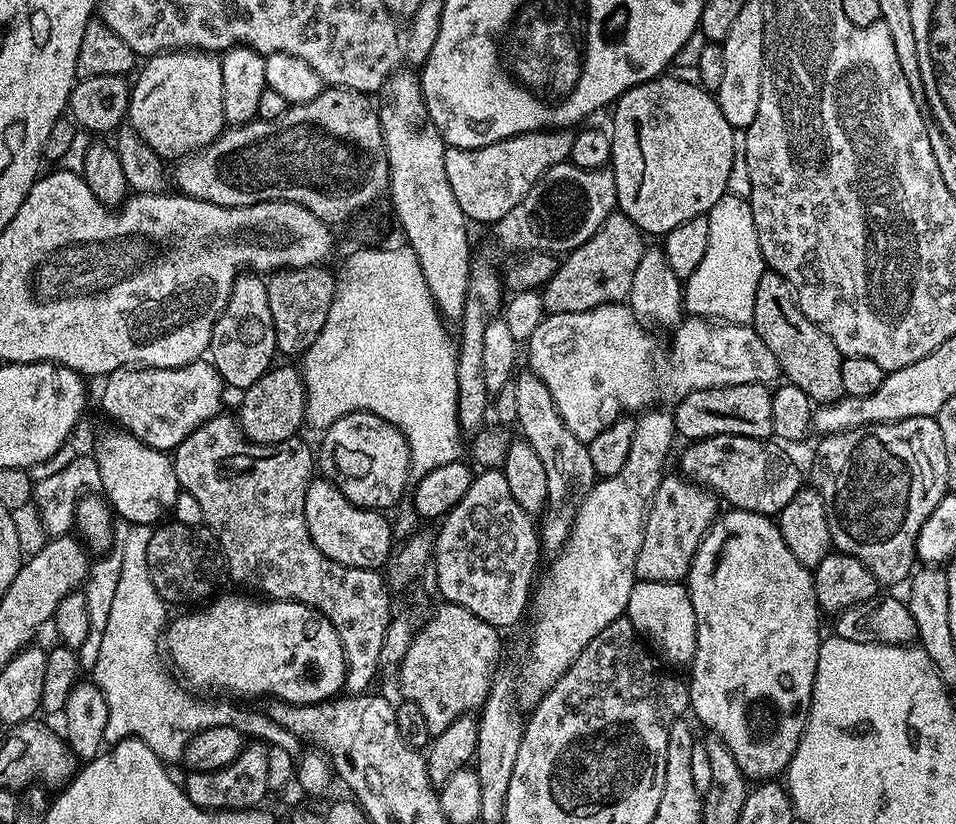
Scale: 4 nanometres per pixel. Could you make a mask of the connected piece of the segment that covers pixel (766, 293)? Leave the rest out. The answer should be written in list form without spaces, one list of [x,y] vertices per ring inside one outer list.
[[[771,270],[765,271],[754,298],[754,318],[750,327],[762,342],[766,342],[766,346],[770,346],[783,379],[798,386],[798,390],[806,393],[817,405],[831,404],[845,395],[845,357],[841,356],[836,343],[817,324],[810,322],[810,318],[806,318],[786,277]]]

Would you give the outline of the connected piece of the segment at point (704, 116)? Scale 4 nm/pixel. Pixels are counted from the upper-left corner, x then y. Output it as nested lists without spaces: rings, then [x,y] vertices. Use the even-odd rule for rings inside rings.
[[[669,74],[637,84],[623,95],[625,108],[616,112],[622,120],[620,128],[611,129],[612,160],[620,163],[614,168],[618,208],[629,222],[649,237],[663,237],[670,230],[690,222],[690,218],[705,215],[728,192],[730,172],[734,166],[734,146],[737,133],[720,109],[715,95],[699,83],[675,80]]]

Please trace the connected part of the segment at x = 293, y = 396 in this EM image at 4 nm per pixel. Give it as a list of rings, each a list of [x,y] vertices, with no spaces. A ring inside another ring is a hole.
[[[284,364],[279,366],[273,366],[265,372],[262,378],[255,380],[249,388],[243,389],[242,395],[244,396],[240,400],[240,414],[238,413],[238,423],[241,433],[245,437],[248,436],[256,444],[272,444],[268,446],[280,446],[285,442],[291,441],[292,436],[300,428],[300,423],[305,423],[306,417],[304,414],[304,377],[299,367],[291,368],[290,365]]]

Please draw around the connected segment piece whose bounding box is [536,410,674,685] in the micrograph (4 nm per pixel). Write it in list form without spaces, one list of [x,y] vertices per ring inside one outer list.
[[[645,411],[636,420],[626,466],[618,474],[603,477],[588,489],[576,509],[572,535],[555,553],[553,560],[556,561],[549,566],[548,573],[539,577],[536,672],[540,672],[540,680],[547,680],[550,685],[564,677],[578,654],[582,654],[584,647],[599,632],[628,611],[632,587],[638,583],[636,559],[644,541],[644,518],[652,495],[660,485],[665,471],[664,458],[674,437],[673,413],[652,411]]]

